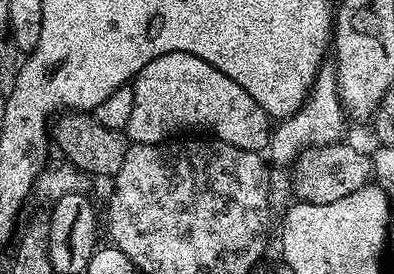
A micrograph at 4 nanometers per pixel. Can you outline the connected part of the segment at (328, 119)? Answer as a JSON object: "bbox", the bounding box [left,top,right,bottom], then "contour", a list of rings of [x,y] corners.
{"bbox":[267,68,347,167],"contour":[[[323,68],[318,72],[309,95],[305,97],[305,103],[289,118],[280,119],[272,127],[269,136],[269,148],[267,158],[274,167],[292,167],[297,157],[312,146],[326,146],[332,142],[340,142],[346,137],[345,122],[347,115],[337,87],[337,72],[333,68]]]}

